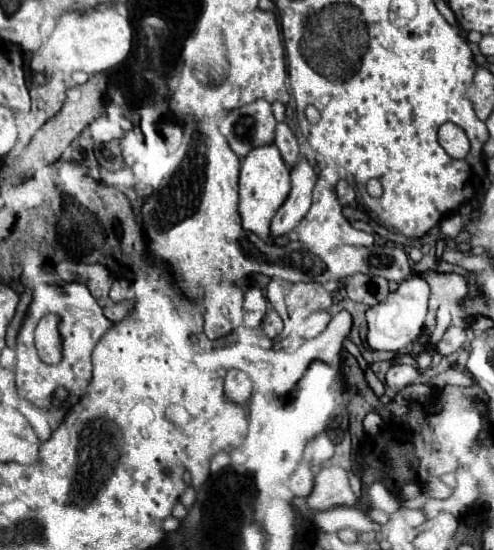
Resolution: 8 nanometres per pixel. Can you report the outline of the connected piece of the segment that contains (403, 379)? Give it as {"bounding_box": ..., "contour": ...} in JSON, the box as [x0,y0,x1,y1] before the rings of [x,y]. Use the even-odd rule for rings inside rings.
{"bounding_box":[385,363,419,387],"contour":[[[391,363],[391,367],[387,369],[387,375],[385,375],[385,383],[389,387],[407,387],[407,385],[415,383],[417,377],[419,377],[419,371],[413,365]]]}

